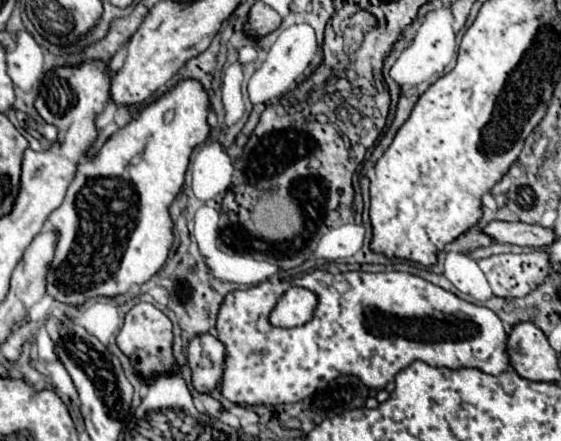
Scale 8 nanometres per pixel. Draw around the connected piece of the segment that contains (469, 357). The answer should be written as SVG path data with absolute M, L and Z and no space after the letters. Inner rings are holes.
M313 270L311 274L305 274L300 277L298 281L294 283L288 283L286 281L279 281L279 284L273 284L273 282L261 282L249 290L235 290L235 292L229 292L219 308L219 314L217 314L217 338L225 344L225 350L227 350L227 356L225 356L225 368L223 368L223 384L221 384L221 390L223 390L223 396L235 404L269 404L269 406L277 406L277 404L293 404L293 402L299 402L303 398L309 398L315 390L319 388L325 388L331 380L339 378L341 374L353 374L357 378L361 378L369 388L375 388L375 390L381 390L385 388L387 382L391 382L401 370L405 370L409 364L413 364L415 360L421 360L421 362L427 362L429 366L435 366L435 368L451 368L451 370L459 370L459 368L477 368L485 374L501 374L505 370L509 370L509 358L505 354L505 340L507 340L507 334L503 330L503 322L499 320L499 316L495 312L491 312L489 308L485 306L477 306L477 304L471 304L467 300L461 300L459 296L419 278L419 276L413 276L413 274L407 274L407 272L347 272L347 274L329 274L327 270ZM289 286L299 286L303 288L309 288L313 290L315 294L319 294L319 306L315 310L315 316L311 322L307 322L305 326L299 326L299 328L289 328L289 330L275 330L273 326L267 324L267 316L269 316L269 310L271 310L271 302L275 302L277 298L281 298L281 294L289 288Z

